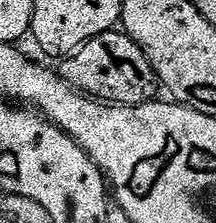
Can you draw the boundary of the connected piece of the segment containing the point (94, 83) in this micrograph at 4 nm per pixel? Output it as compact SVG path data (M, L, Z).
M114 29L95 37L90 43L84 43L73 54L64 56L59 63L59 74L69 82L74 91L82 92L98 101L126 107L138 107L141 103L150 102L159 91L159 80L153 72L152 65L147 61L143 49L124 30Z

